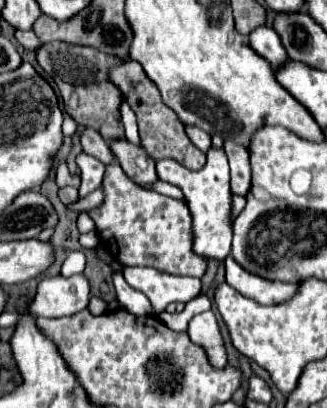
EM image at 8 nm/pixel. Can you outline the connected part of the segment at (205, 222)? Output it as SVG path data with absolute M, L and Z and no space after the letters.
M210 149L206 153L206 165L200 171L190 171L174 159L160 159L156 163L158 177L184 191L186 205L192 213L194 249L206 255L206 259L224 259L230 253L232 243L232 191L230 169L224 149Z

